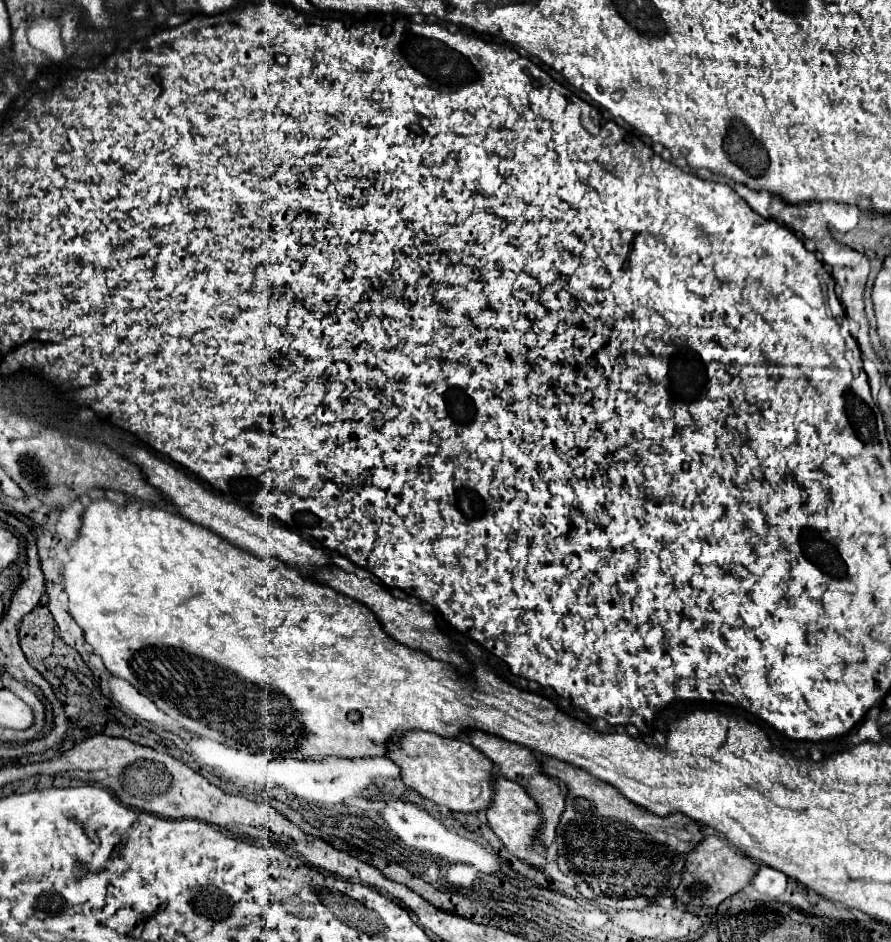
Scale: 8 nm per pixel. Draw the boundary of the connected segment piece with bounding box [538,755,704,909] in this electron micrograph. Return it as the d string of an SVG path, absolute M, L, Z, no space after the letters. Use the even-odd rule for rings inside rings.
M538 755L538 759L542 761L544 773L568 785L566 809L556 831L558 869L576 881L580 893L586 899L592 899L596 895L596 901L600 905L608 905L614 909L644 909L652 903L652 899L670 897L672 891L680 885L688 853L694 851L704 839L700 823L680 813L670 813L666 817L654 815L644 807L628 801L616 787L592 777L584 769L546 755Z

